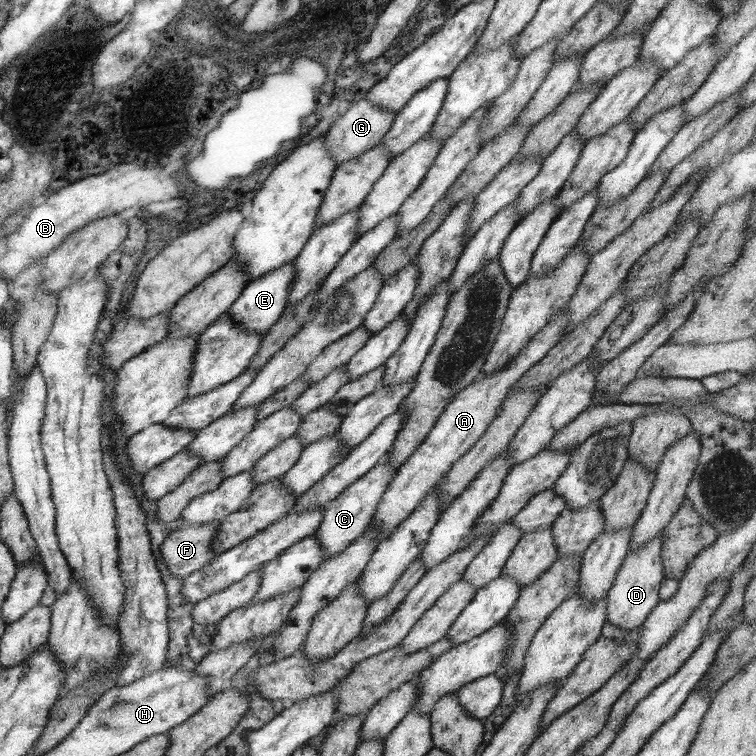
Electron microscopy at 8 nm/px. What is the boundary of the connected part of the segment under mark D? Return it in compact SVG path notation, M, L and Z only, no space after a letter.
M663 532L655 536L654 540L647 542L645 546L629 551L627 558L623 560L623 566L620 567L618 579L605 597L607 600L607 620L610 624L625 631L639 628L647 619L648 614L656 608L661 601L659 597L661 583L666 579L662 552Z

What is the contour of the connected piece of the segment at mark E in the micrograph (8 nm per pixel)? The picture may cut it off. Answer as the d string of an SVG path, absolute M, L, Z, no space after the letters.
M289 262L280 268L275 268L267 272L264 276L252 282L248 282L247 288L244 288L244 292L242 292L242 295L236 300L234 306L227 311L227 315L231 316L233 322L243 326L246 330L265 334L285 311L288 294L290 294L290 290L292 290L294 267L295 264Z

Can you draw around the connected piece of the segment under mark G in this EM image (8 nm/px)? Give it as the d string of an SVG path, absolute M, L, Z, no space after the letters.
M364 97L360 101L356 101L342 117L334 122L334 126L330 127L326 133L325 144L333 156L336 166L364 155L365 152L379 144L381 138L390 130L395 116L396 113L392 111L376 109L376 105L372 105L372 102Z

